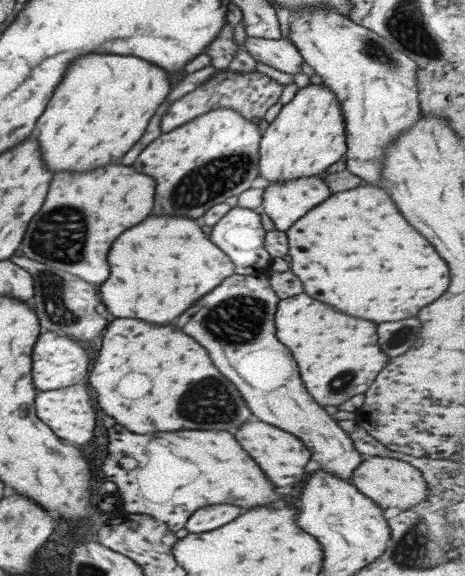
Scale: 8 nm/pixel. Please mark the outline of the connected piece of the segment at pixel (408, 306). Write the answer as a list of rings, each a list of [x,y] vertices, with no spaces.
[[[357,186],[329,196],[293,222],[285,234],[291,258],[290,271],[301,281],[303,293],[355,318],[375,324],[411,318],[419,308],[439,298],[449,284],[445,262],[427,240],[401,218],[389,196],[373,186]]]

